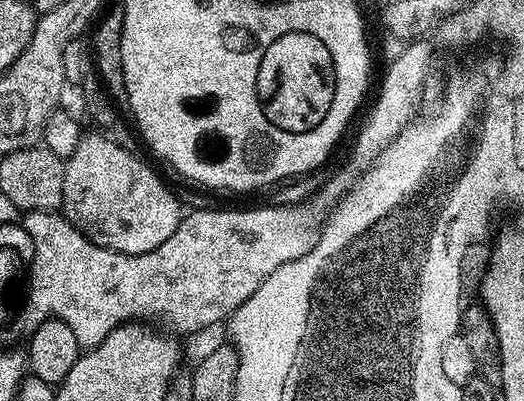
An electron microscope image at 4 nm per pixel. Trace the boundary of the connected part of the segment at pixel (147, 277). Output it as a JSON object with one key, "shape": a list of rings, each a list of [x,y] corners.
{"shape":[[[341,172],[338,176],[331,177],[322,186],[321,193],[318,196],[311,197],[306,204],[281,204],[278,208],[249,208],[246,212],[240,212],[237,208],[231,209],[230,212],[225,208],[205,208],[202,212],[191,213],[190,216],[189,213],[182,215],[178,229],[171,235],[171,238],[160,243],[159,246],[155,247],[155,250],[148,250],[147,253],[138,256],[129,256],[126,253],[101,248],[99,245],[93,244],[71,221],[66,220],[60,211],[24,213],[23,225],[27,234],[31,236],[31,242],[34,243],[34,258],[27,268],[29,301],[25,304],[25,320],[29,323],[29,326],[39,325],[44,320],[67,322],[67,326],[71,326],[75,338],[81,344],[82,349],[85,350],[103,342],[103,338],[107,338],[107,334],[111,334],[111,330],[115,330],[119,325],[130,322],[152,322],[154,325],[164,326],[170,333],[178,334],[177,332],[201,332],[204,328],[219,323],[220,320],[221,323],[228,321],[233,312],[239,310],[239,306],[243,306],[243,302],[247,302],[247,298],[251,298],[251,294],[255,294],[255,290],[259,290],[259,286],[263,286],[263,282],[267,282],[267,278],[271,278],[271,274],[275,274],[275,270],[279,270],[279,266],[283,266],[295,258],[303,258],[303,254],[307,254],[315,247],[317,239],[321,237],[321,229],[325,227],[329,213],[337,207],[338,200],[353,187],[354,183],[355,176],[352,176],[349,172]]]}

